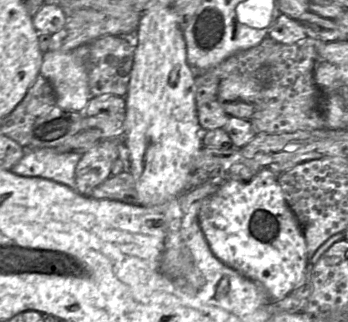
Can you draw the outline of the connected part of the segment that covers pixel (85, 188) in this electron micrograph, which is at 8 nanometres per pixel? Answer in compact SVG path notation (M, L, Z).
M106 139L82 155L75 169L75 191L88 196L91 191L111 176L111 167L120 155L120 141Z

